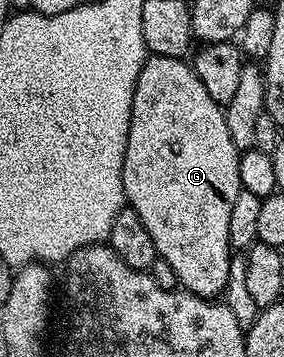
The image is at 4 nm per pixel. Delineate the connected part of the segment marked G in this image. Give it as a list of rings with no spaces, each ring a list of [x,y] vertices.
[[[150,55],[136,81],[128,141],[122,166],[122,193],[129,210],[140,217],[148,237],[152,239],[155,256],[170,266],[181,286],[207,301],[221,296],[229,281],[232,248],[228,237],[228,221],[232,205],[240,194],[240,149],[228,133],[223,104],[208,97],[204,81],[189,62],[172,57]]]

